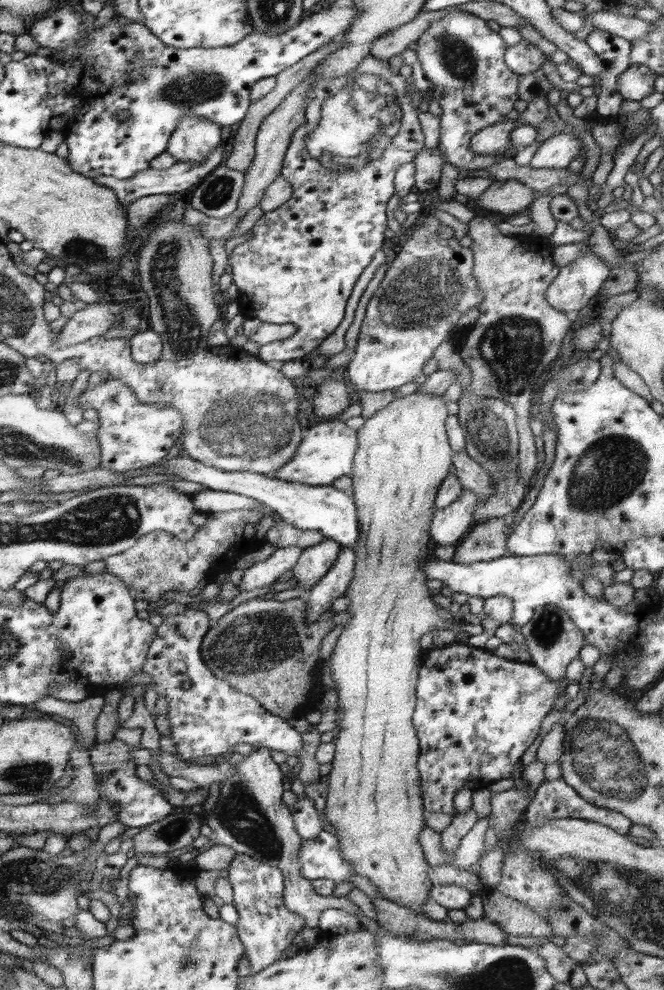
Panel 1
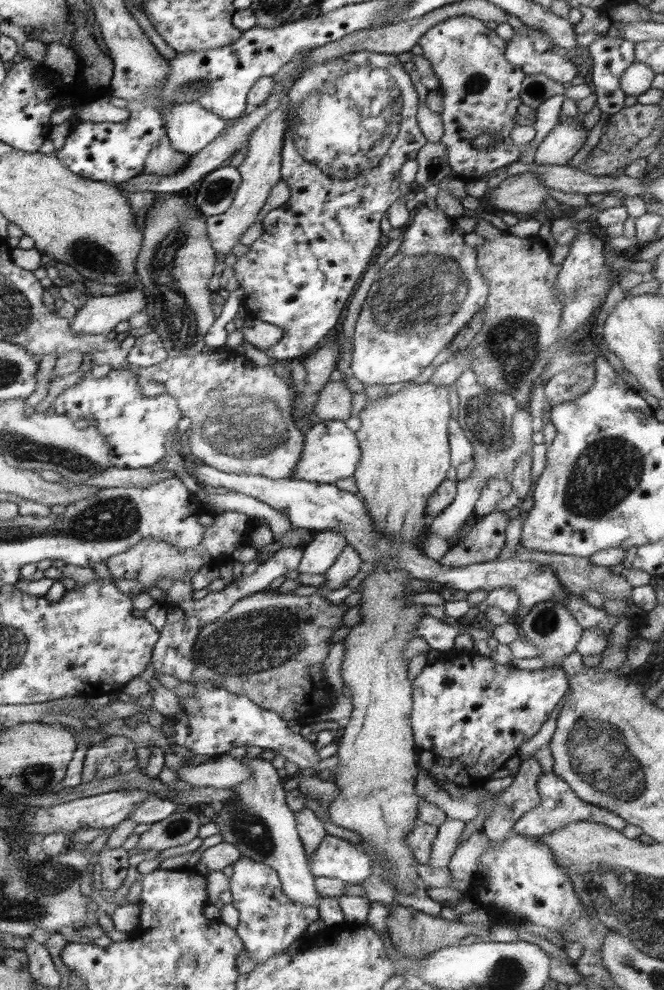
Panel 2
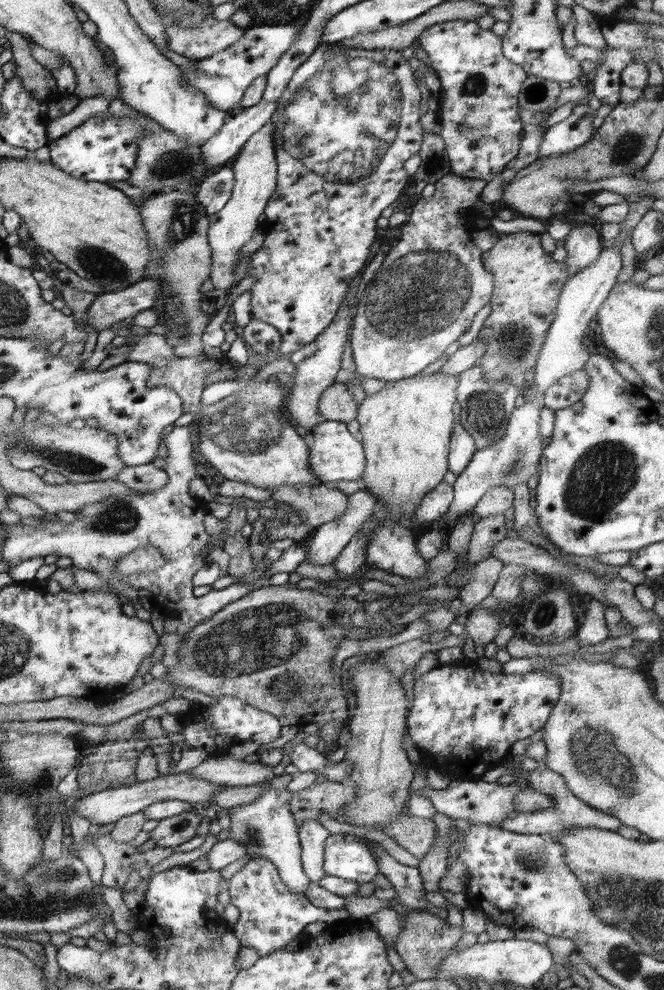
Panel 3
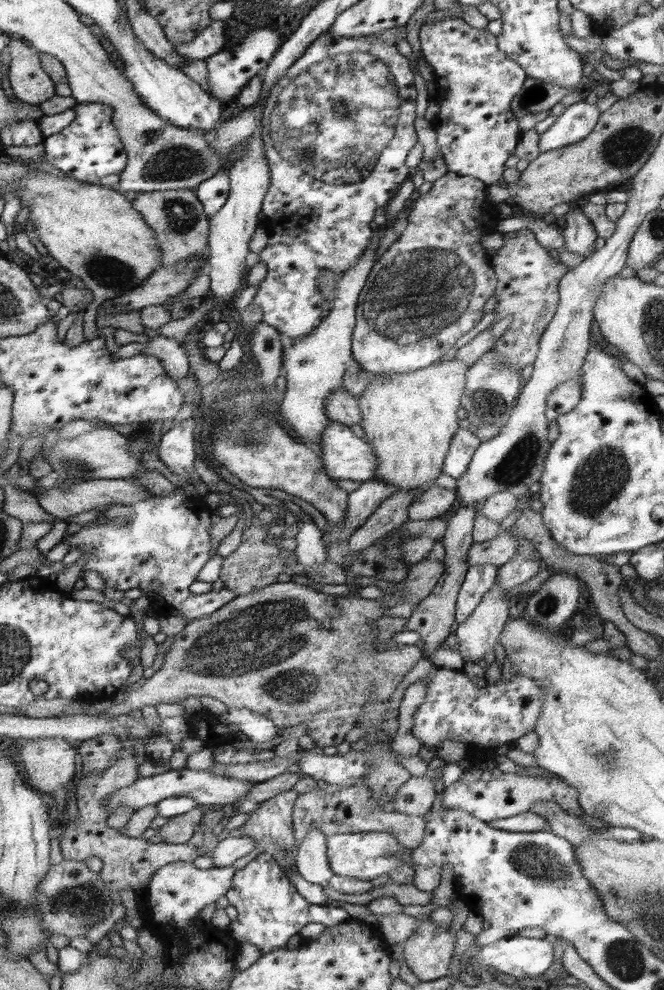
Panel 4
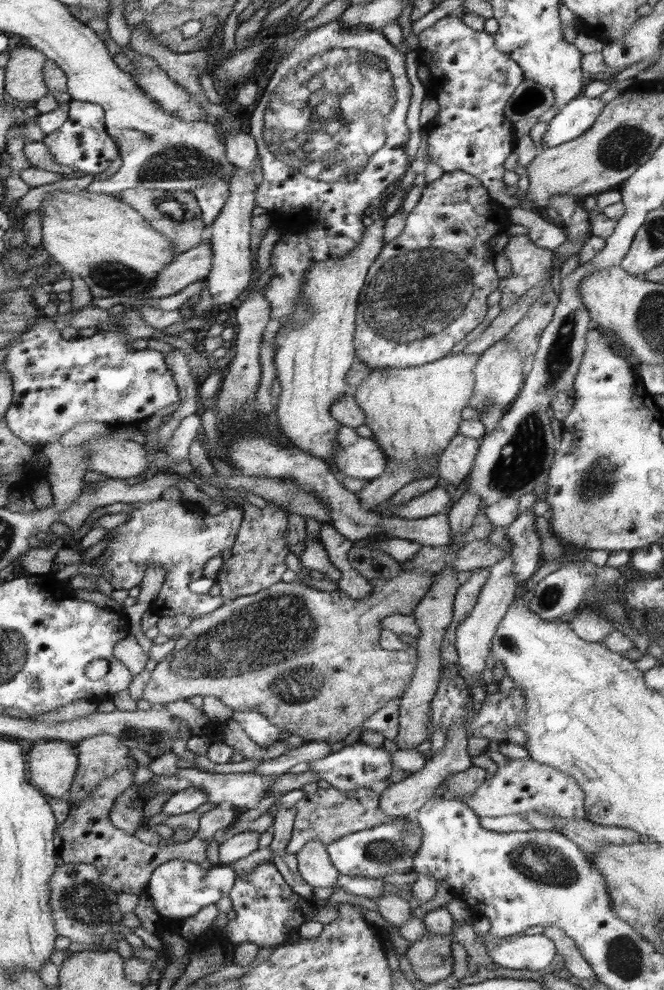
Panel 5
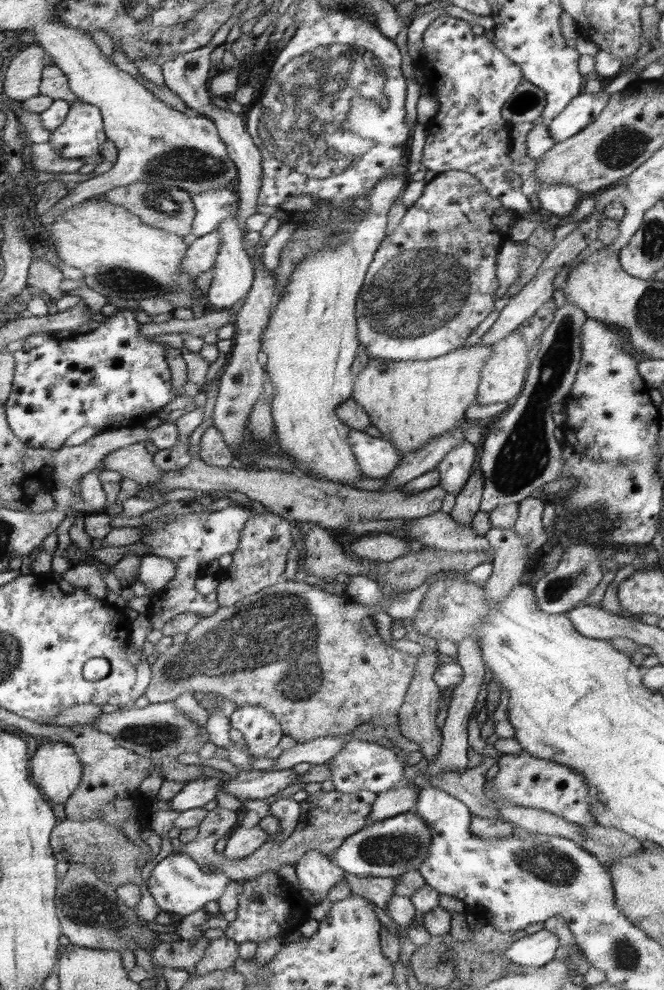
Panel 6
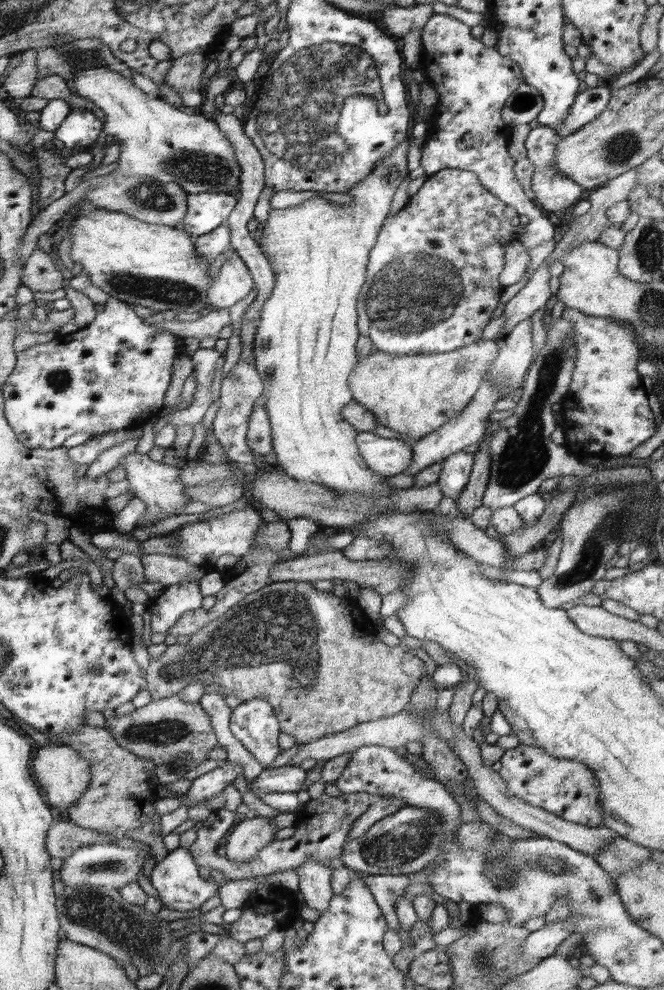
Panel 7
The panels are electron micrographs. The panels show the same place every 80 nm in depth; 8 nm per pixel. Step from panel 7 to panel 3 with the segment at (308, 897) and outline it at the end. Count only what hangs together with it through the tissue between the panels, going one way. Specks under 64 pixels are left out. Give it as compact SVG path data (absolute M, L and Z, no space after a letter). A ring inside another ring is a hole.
M305 820L299 827L300 858L309 882L318 883L327 875L324 870L325 842L330 832L318 820Z

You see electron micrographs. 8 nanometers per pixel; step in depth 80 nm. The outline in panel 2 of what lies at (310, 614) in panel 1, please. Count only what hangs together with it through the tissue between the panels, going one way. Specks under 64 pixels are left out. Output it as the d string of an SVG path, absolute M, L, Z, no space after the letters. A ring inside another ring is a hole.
M347 544L345 549L337 556L334 564L324 573L328 582L323 587L320 586L323 591L318 591L316 594L326 598L325 594L328 590L344 588L348 580L358 574L362 564L364 564L364 561L360 560L356 549Z

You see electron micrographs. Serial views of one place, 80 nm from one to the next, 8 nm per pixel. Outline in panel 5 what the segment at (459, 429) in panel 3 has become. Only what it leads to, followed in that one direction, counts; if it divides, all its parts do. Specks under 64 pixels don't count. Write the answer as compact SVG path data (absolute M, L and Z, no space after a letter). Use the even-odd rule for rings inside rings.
M458 432L437 458L436 475L454 484L457 490L462 490L472 470L479 446L478 440Z

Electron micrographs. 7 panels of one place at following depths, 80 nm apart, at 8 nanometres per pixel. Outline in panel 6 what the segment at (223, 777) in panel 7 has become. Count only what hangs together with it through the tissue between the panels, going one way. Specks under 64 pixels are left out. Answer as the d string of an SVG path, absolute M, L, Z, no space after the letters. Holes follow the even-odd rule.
M200 776L198 779L186 782L182 790L171 798L170 808L184 812L192 808L203 807L207 802L216 798L221 780L223 780L222 776Z

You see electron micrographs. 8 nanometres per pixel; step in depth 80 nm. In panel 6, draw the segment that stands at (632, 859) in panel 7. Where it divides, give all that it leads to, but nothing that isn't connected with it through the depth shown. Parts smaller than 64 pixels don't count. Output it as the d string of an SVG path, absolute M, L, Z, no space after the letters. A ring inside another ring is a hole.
M598 824L581 827L582 848L595 856L605 867L617 858L626 858L644 849L640 840L617 828L606 828Z

